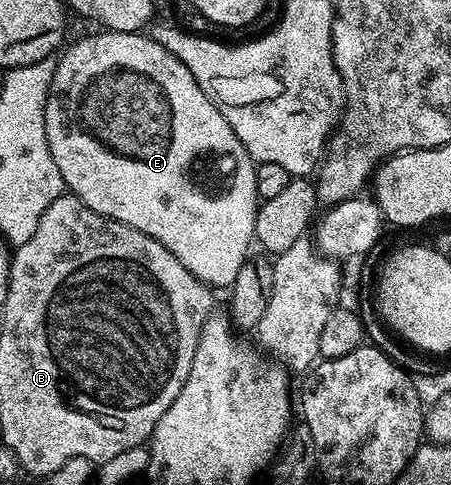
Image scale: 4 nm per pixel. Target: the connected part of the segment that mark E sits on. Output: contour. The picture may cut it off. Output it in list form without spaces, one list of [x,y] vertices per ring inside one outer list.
[[[96,32],[100,33],[92,33],[89,37],[74,42],[68,50],[65,48],[59,54],[60,62],[57,60],[52,70],[52,92],[48,94],[46,103],[46,139],[50,143],[50,153],[54,155],[54,163],[58,163],[58,171],[62,171],[67,192],[86,203],[86,207],[90,207],[95,213],[126,223],[158,239],[158,243],[162,243],[162,247],[166,247],[166,251],[170,251],[174,259],[178,259],[178,263],[182,263],[182,267],[190,271],[190,275],[194,275],[205,285],[232,286],[234,279],[238,279],[238,271],[242,271],[242,263],[250,256],[248,248],[253,248],[256,235],[258,198],[254,187],[256,165],[252,157],[246,147],[242,147],[238,135],[234,135],[230,123],[226,123],[222,111],[218,111],[218,107],[206,96],[202,87],[198,87],[194,75],[190,75],[190,67],[186,67],[170,51],[166,51],[166,47],[143,32]]]

